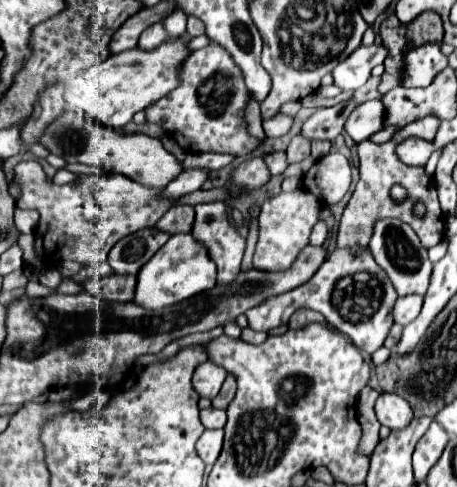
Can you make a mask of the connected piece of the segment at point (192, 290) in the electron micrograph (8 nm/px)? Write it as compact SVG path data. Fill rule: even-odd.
M174 234L170 240L154 254L152 260L137 274L137 284L135 288L133 302L146 310L158 310L160 306L172 306L176 302L182 302L198 292L204 292L216 284L216 264L208 258L206 250L190 236L190 234Z

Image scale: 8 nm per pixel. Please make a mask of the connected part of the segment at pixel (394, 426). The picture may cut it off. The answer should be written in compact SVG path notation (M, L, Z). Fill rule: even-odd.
M382 392L378 396L378 400L376 400L374 410L376 410L378 422L388 426L390 430L402 430L414 418L414 412L412 412L410 404L402 396L398 396L398 394Z

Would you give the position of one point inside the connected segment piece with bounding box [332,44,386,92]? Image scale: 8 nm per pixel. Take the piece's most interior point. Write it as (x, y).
(353, 72)

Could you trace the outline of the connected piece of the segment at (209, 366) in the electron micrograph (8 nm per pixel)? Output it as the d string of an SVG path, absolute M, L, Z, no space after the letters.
M202 362L192 376L192 386L200 396L212 400L220 392L224 378L226 370L222 366L216 366L212 362Z

